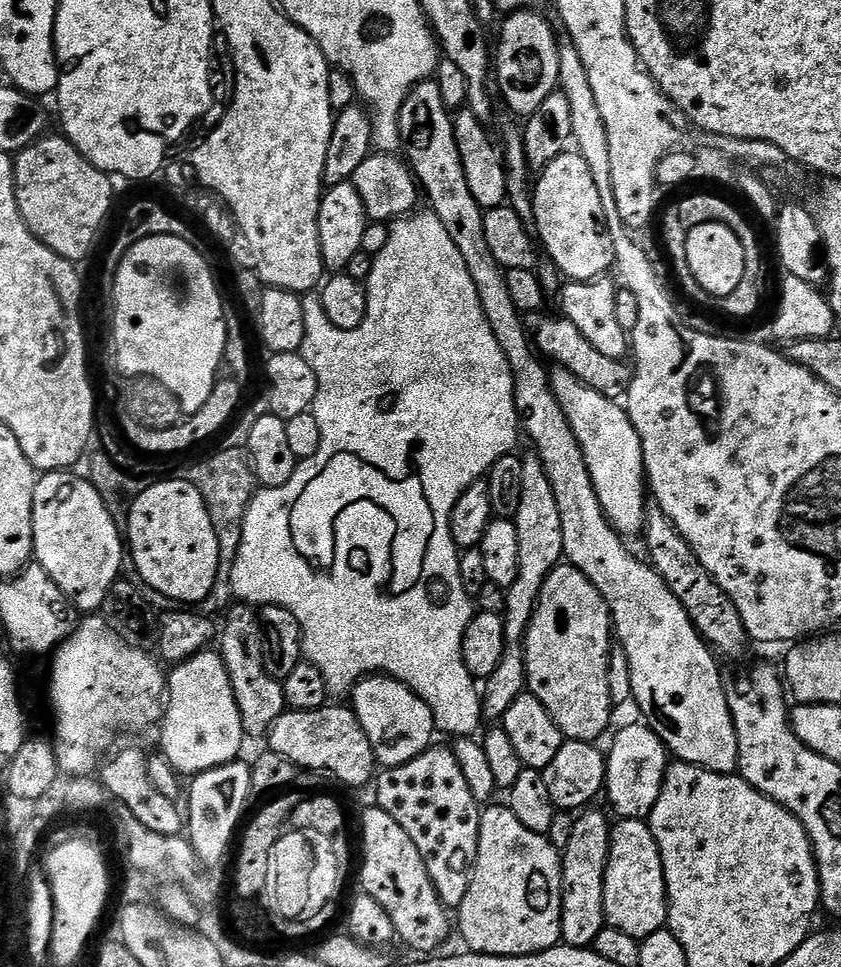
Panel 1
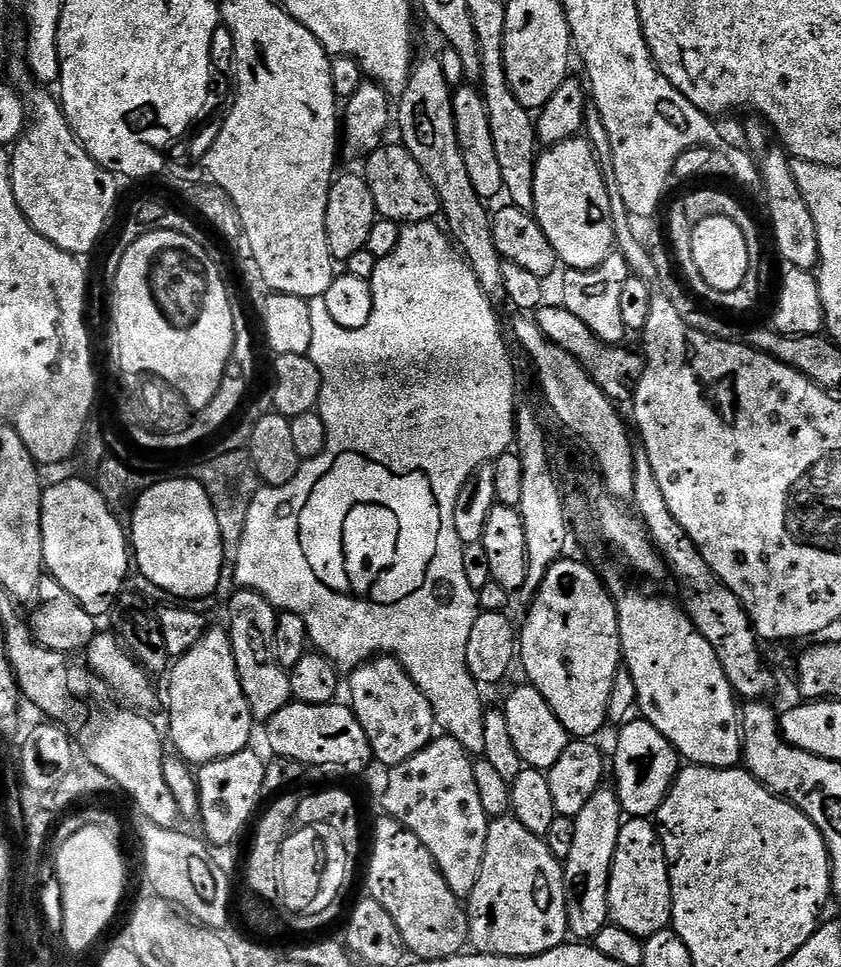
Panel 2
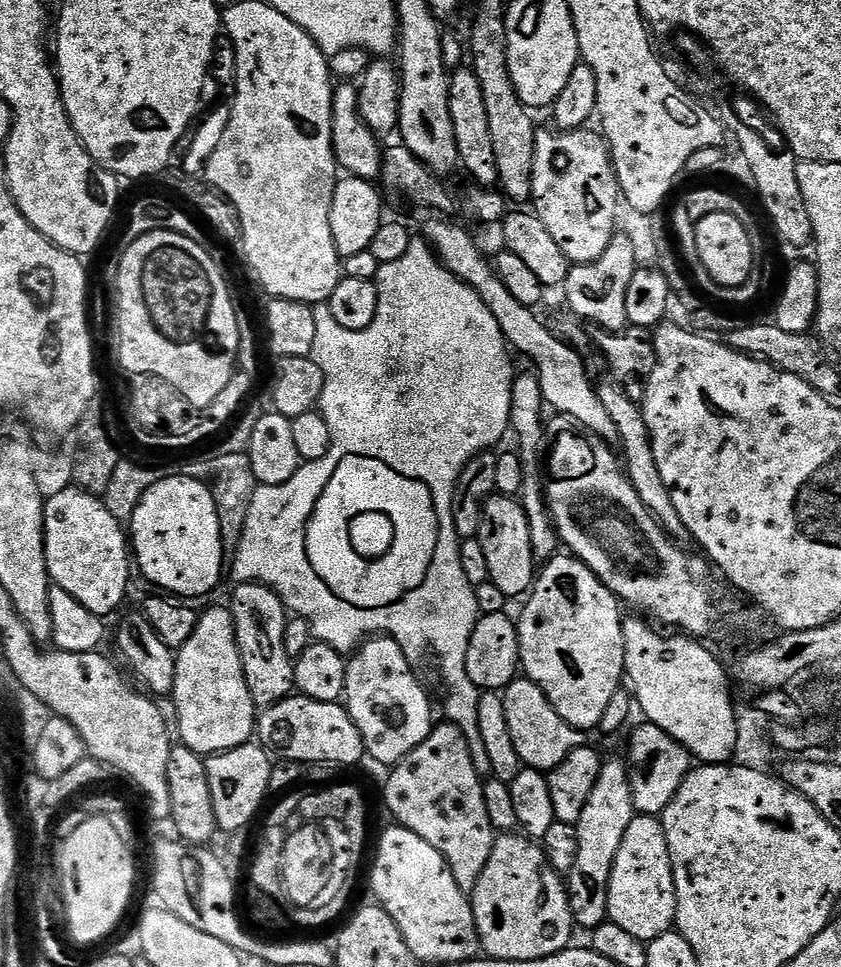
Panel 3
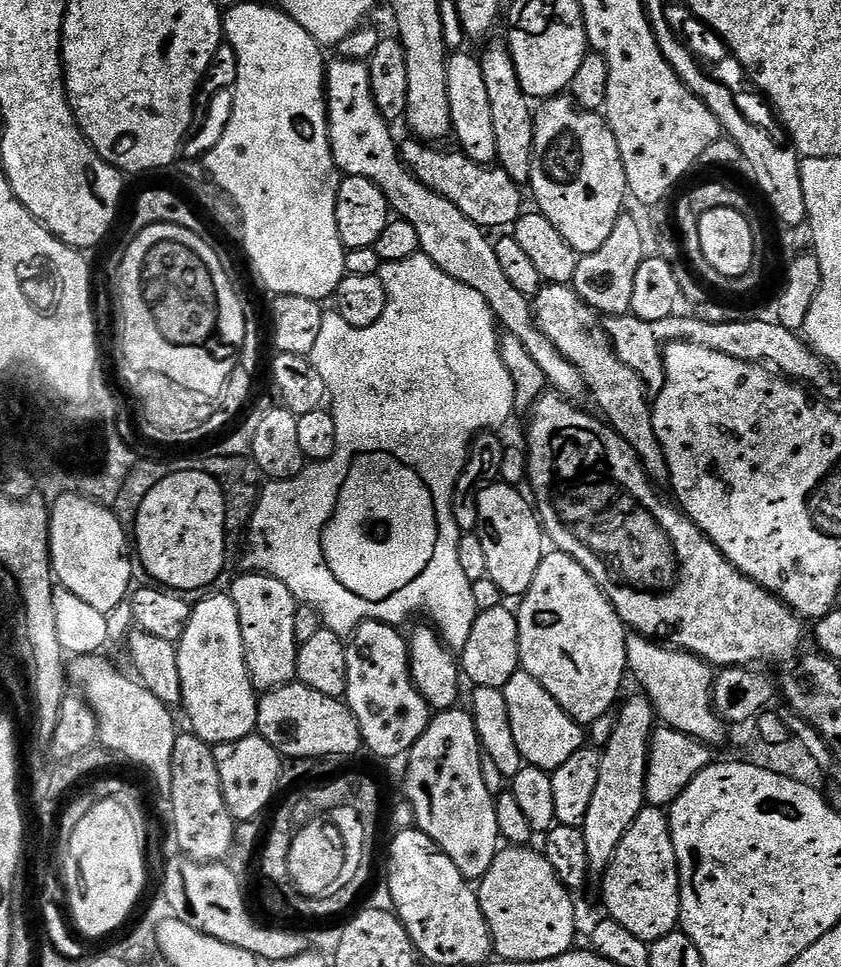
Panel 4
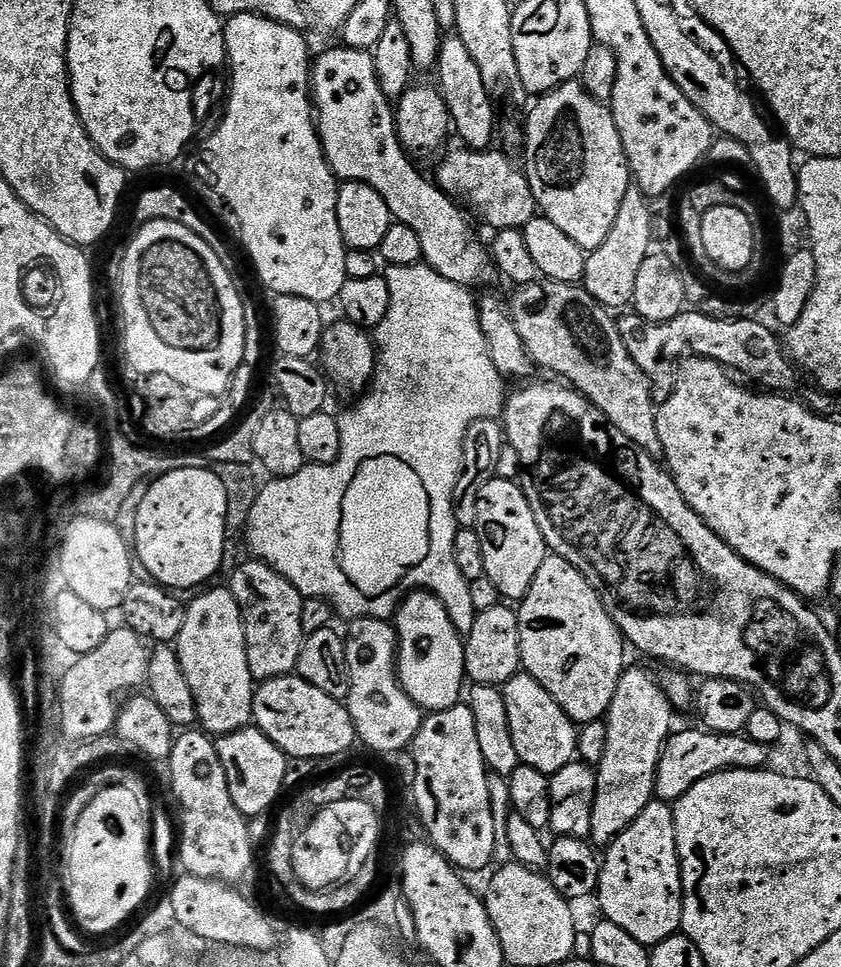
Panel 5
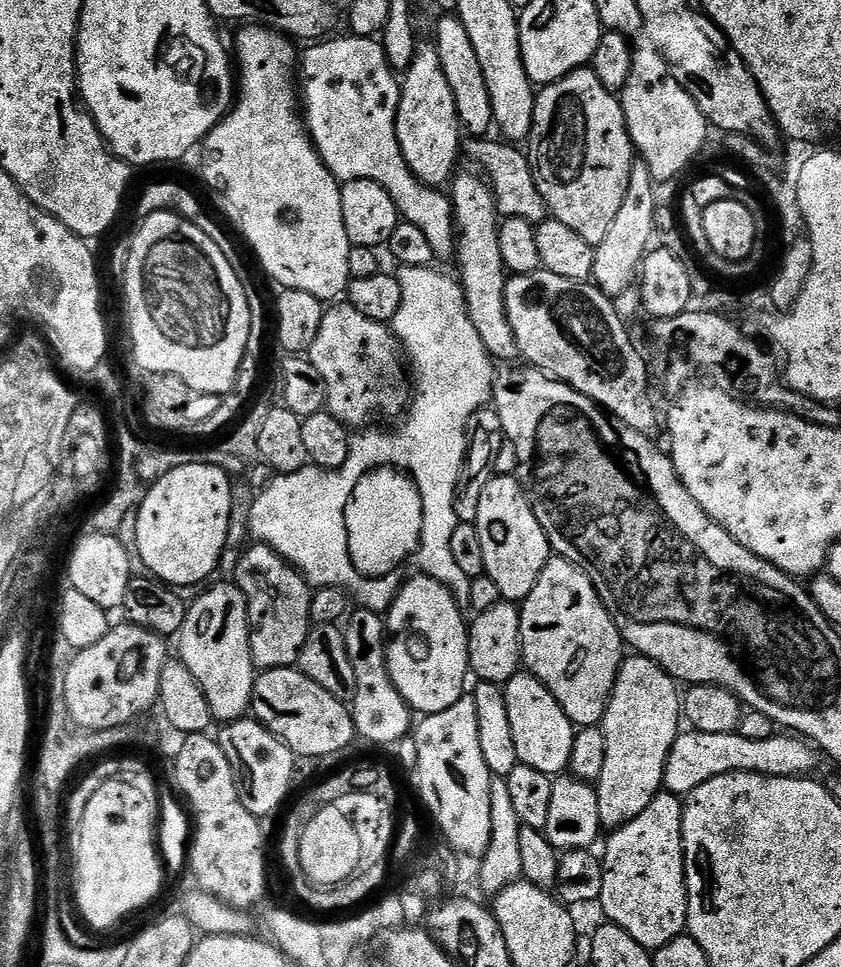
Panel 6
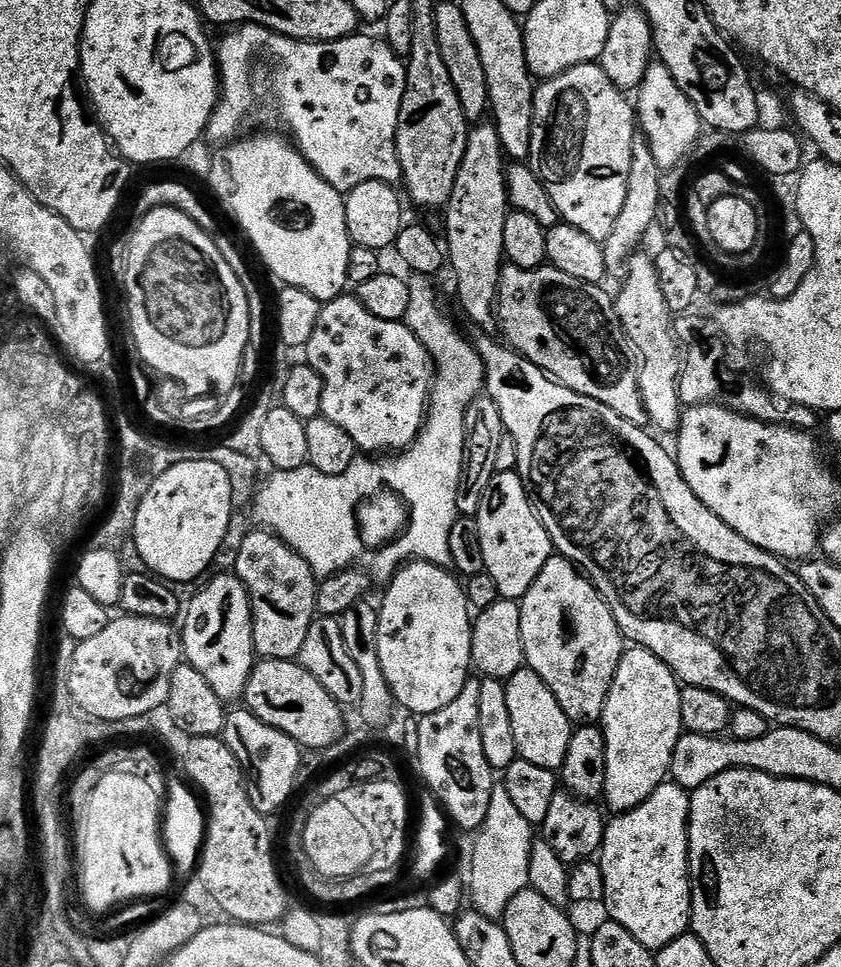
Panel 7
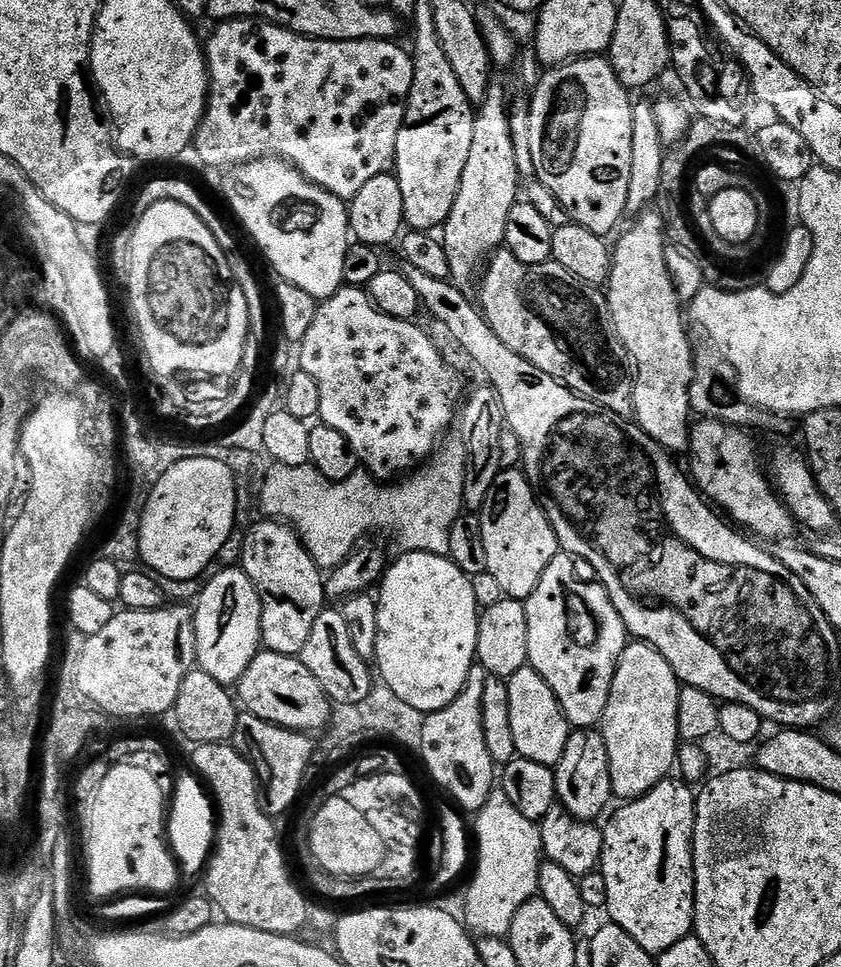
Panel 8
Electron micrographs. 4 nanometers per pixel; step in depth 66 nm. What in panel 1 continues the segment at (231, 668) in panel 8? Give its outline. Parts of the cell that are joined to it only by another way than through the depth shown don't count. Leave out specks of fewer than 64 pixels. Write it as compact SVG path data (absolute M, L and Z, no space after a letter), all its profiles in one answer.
M216 650L199 652L171 671L166 676L166 707L159 729L159 751L184 778L233 763L244 748L246 733L224 657Z

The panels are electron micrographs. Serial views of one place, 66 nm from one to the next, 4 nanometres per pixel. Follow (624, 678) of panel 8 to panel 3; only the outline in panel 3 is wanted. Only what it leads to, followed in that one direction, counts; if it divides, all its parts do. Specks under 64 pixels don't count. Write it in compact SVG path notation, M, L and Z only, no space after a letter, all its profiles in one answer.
M604 760L598 782L594 790L590 790L586 810L582 810L582 818L576 824L578 862L574 862L574 870L567 873L566 887L573 921L585 930L597 928L608 920L608 887L614 858L622 846L622 838L626 838L630 822L638 815L632 793L632 774L629 765L620 760Z

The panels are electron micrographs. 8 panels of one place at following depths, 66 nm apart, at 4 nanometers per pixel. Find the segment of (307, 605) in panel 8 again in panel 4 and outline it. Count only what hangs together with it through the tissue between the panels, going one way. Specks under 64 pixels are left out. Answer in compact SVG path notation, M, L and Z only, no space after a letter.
M241 571L241 576L232 584L230 595L238 610L238 622L242 626L242 642L246 654L246 666L250 674L250 682L257 693L272 692L296 680L296 659L300 649L294 634L294 622L298 602L278 578L270 578L265 572Z

